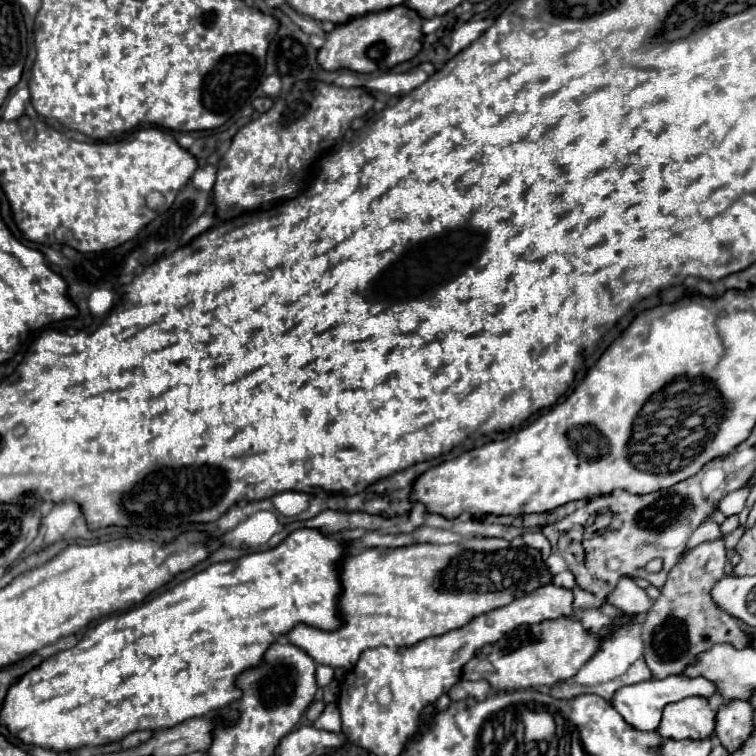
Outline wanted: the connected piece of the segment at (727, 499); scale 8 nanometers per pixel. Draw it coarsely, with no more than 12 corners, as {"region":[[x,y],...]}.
{"region":[[743,487],[725,495],[719,509],[739,515],[745,507],[751,487]]}

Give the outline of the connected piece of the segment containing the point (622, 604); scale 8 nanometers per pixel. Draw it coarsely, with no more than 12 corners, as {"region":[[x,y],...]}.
{"region":[[621,579],[607,601],[627,615],[643,615],[651,599],[633,579]]}

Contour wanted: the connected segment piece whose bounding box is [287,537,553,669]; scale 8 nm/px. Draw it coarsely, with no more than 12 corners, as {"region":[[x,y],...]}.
{"region":[[505,539],[347,553],[315,663],[407,649],[553,583]]}

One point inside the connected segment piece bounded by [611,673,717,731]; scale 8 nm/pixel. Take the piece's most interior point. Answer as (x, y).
(640, 705)

